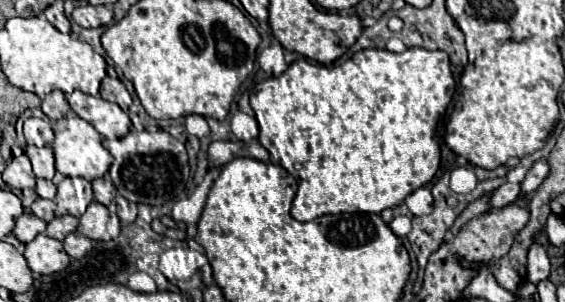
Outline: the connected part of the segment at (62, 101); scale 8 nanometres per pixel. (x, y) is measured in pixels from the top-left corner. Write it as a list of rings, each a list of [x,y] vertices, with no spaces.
[[[55,89],[49,95],[45,95],[41,109],[51,121],[57,121],[57,119],[61,119],[61,117],[65,117],[69,113],[69,103],[67,103],[63,91]]]

